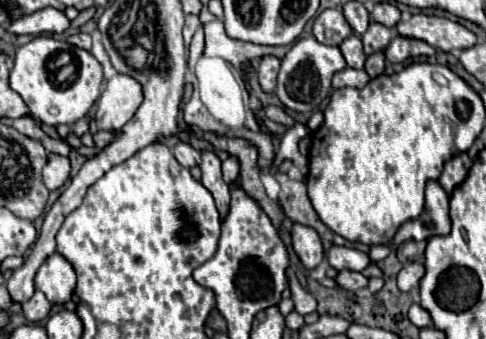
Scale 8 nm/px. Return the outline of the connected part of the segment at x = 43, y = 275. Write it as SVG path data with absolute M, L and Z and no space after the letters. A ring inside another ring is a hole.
M54 252L38 268L34 284L38 290L42 290L46 294L46 298L52 304L62 304L62 302L68 302L74 294L76 274L74 274L74 268L70 266L70 262L66 262L66 258L62 258L62 254Z

